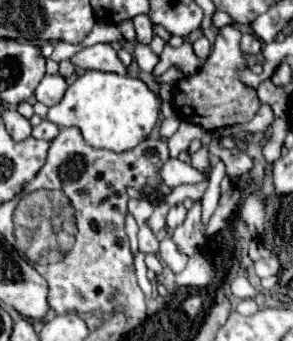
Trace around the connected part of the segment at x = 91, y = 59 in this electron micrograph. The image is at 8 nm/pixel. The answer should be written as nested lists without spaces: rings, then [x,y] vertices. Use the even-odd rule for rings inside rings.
[[[98,43],[82,49],[70,59],[80,69],[96,69],[96,71],[112,71],[118,75],[126,75],[128,67],[118,59],[116,49],[108,43]]]

